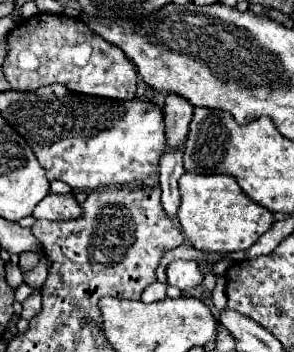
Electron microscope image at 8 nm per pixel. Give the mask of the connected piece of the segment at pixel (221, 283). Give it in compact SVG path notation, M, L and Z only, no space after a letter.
M217 276L217 286L211 292L215 308L221 312L225 308L225 276Z

